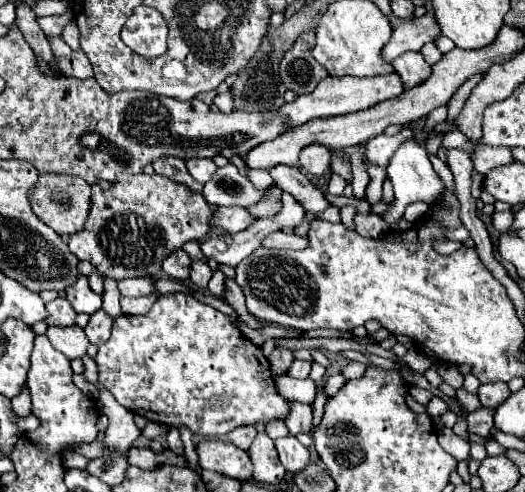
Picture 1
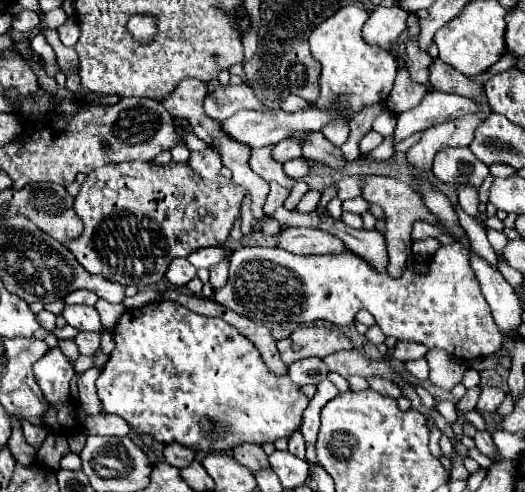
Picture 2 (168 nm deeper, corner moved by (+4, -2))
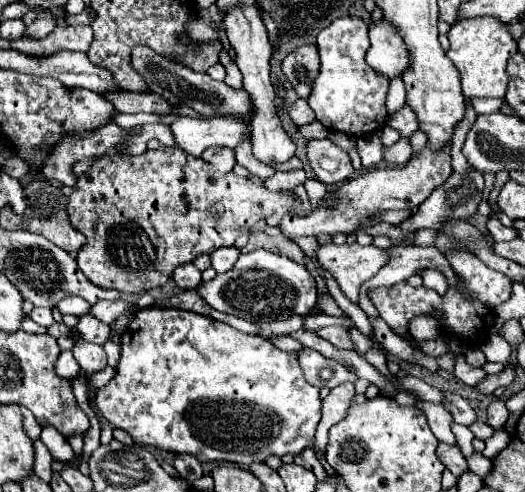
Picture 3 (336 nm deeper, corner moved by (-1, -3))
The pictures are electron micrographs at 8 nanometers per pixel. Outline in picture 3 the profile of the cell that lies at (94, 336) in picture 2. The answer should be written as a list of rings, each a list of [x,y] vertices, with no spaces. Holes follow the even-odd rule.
[[[79,340],[77,346],[73,348],[73,354],[75,354],[77,364],[81,366],[81,370],[85,370],[87,376],[91,376],[107,366],[107,356],[105,356],[103,346],[95,346],[95,344]]]

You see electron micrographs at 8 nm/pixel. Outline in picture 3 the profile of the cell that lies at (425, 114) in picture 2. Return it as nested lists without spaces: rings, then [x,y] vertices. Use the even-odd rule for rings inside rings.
[[[477,98],[477,100],[471,100],[471,104],[477,114],[493,114],[493,112],[499,112],[505,100],[503,98]]]

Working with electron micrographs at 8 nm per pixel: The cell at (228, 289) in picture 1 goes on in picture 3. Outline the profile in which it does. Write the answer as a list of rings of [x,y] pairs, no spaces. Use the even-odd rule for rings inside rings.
[[[233,246],[231,248],[219,248],[219,250],[215,250],[211,254],[211,266],[215,268],[217,274],[221,274],[221,272],[231,270],[233,264],[237,262],[237,258],[239,258],[239,250],[237,248],[233,248]]]

